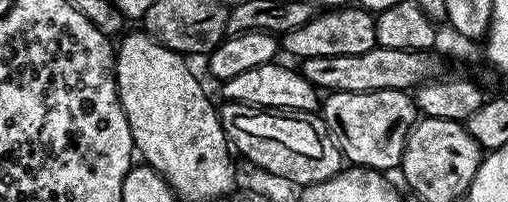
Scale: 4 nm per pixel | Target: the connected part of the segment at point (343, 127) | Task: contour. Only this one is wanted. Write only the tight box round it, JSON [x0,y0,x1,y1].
[322,89,418,173]

